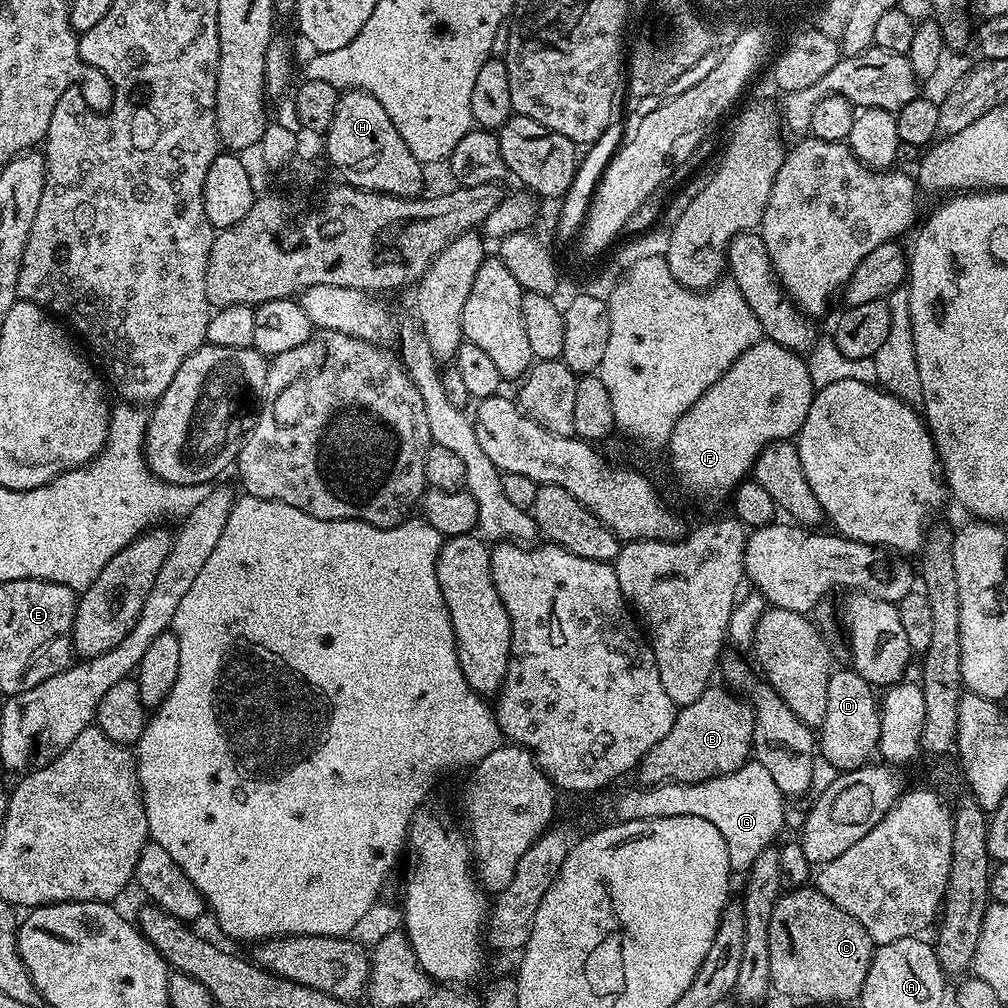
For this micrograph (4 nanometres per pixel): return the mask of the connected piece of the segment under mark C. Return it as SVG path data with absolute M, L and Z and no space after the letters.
M815 886L793 888L785 891L777 898L776 905L770 917L769 926L769 978L771 980L771 987L775 991L777 988L786 999L793 1000L796 1004L844 1004L847 1000L855 1001L862 990L862 982L866 982L866 974L870 970L873 951L874 945L872 939L870 938L870 934L866 934L864 927L854 918L850 918L850 914L846 914L846 910L834 906L834 902L830 902L830 898L826 898Z

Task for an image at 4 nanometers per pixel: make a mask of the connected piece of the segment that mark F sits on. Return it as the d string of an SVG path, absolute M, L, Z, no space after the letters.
M760 339L734 361L730 370L718 378L718 382L704 391L702 398L698 398L698 402L694 402L694 406L690 406L682 418L678 418L666 445L673 474L680 479L686 491L704 500L731 497L745 483L762 449L779 440L792 440L800 435L802 422L806 422L806 414L810 414L813 395L807 359L774 340Z

